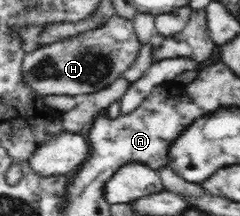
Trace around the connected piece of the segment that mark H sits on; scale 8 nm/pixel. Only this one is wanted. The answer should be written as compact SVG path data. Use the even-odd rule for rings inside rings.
M113 17L101 27L89 30L56 42L41 46L38 50L25 54L22 62L22 83L30 87L36 95L78 97L97 93L115 86L118 76L136 60L141 43L130 20Z

